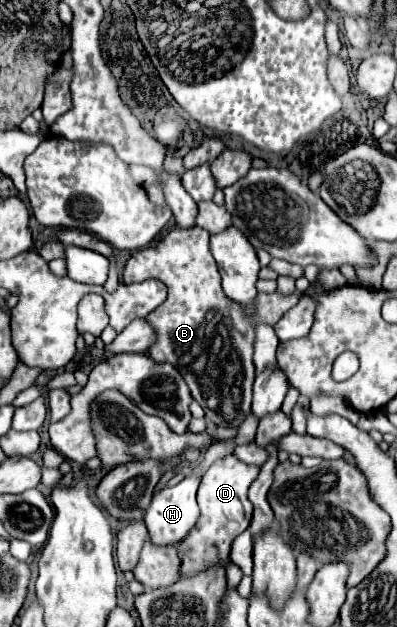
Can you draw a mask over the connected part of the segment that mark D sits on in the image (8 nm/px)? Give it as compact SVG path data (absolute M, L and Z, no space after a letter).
M235 454L219 458L203 474L199 492L197 492L201 516L197 524L193 526L193 530L189 532L189 538L185 538L185 542L177 546L181 552L181 560L183 560L181 576L187 578L191 574L205 570L205 566L213 566L217 562L223 562L223 566L229 564L229 550L231 550L233 538L241 534L243 530L247 530L251 524L253 504L247 498L247 492L253 480L257 478L257 474L259 474L259 466L245 464Z

